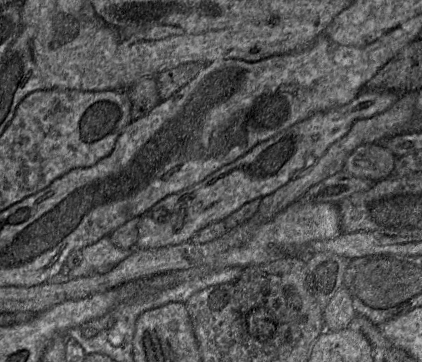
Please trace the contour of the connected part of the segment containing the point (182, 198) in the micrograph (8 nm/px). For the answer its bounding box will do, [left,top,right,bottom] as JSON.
[135,89,402,249]

